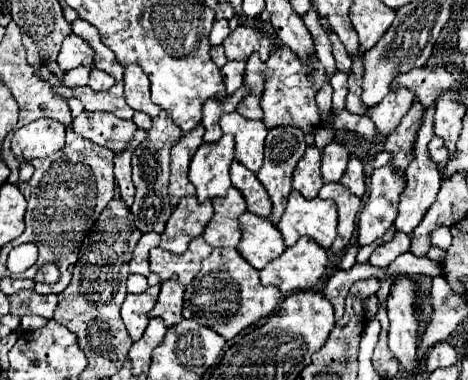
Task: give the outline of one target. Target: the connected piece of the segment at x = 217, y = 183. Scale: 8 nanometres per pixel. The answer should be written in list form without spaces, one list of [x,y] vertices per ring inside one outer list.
[[[224,134],[220,142],[202,144],[190,162],[190,182],[196,186],[200,202],[226,196],[230,182],[230,164],[234,160],[234,140]]]

